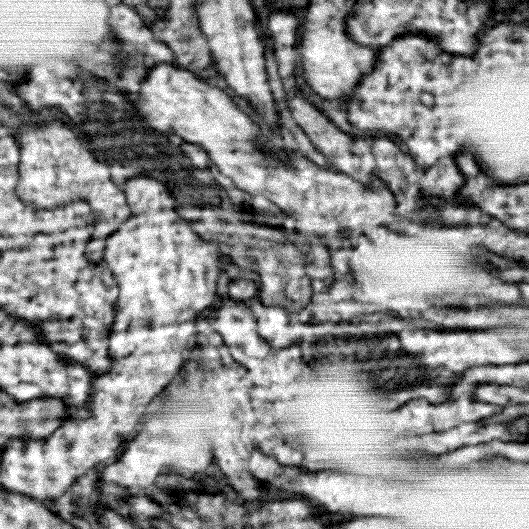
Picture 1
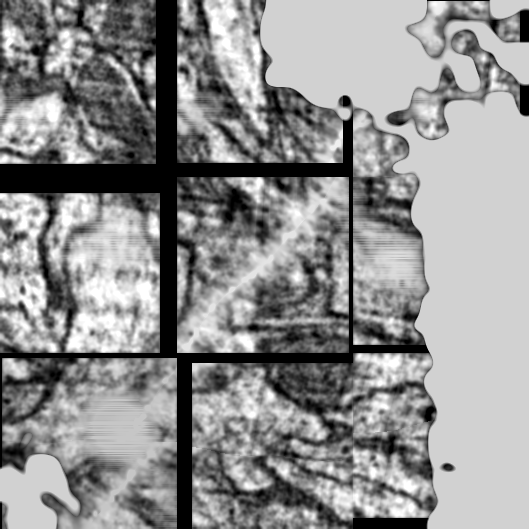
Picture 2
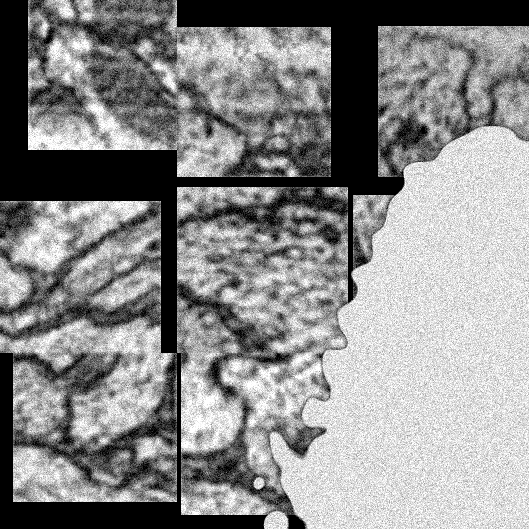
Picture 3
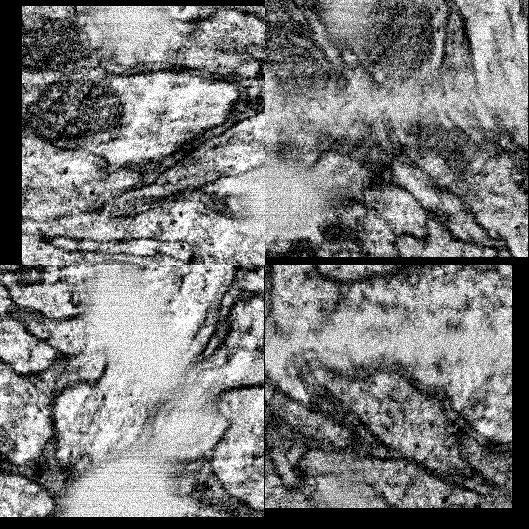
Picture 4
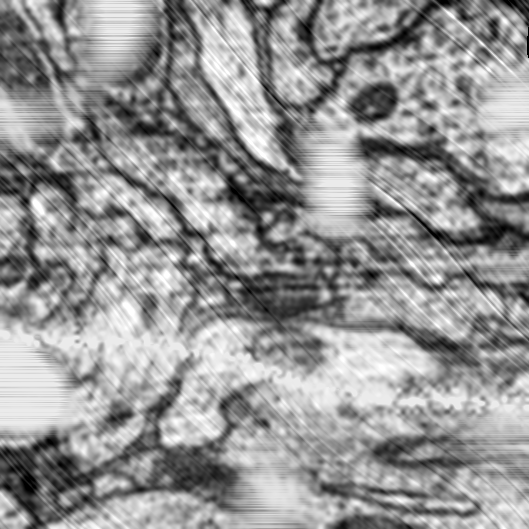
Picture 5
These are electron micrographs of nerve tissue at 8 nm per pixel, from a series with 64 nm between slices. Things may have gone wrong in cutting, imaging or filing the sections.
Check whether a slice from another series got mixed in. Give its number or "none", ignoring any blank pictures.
none

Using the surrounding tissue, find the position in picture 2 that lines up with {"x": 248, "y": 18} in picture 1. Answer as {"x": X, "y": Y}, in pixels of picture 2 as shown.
{"x": 249, "y": 6}

